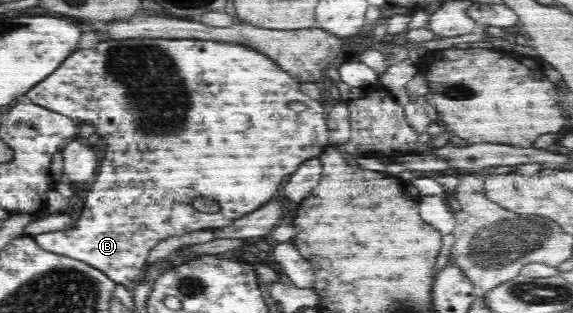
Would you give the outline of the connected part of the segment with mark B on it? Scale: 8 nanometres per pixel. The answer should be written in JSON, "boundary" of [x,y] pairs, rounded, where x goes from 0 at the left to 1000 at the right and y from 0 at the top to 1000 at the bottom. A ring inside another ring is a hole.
{"boundary":[[[241,121],[227,125],[190,125],[171,137],[168,153],[133,157],[126,176],[117,179],[113,195],[94,227],[89,230],[77,256],[72,256],[63,275],[56,278],[45,307],[59,332],[82,345],[84,351],[110,364],[126,377],[134,393],[154,390],[171,409],[171,428],[195,428],[202,447],[188,460],[182,511],[175,524],[171,562],[164,575],[157,613],[150,620],[143,677],[129,716],[117,735],[105,741],[77,741],[59,754],[61,773],[84,805],[119,818],[131,831],[171,856],[176,869],[185,872],[201,907],[215,907],[227,920],[237,895],[244,891],[253,872],[257,831],[262,802],[283,767],[293,754],[335,741],[335,735],[360,735],[360,728],[387,728],[398,722],[405,703],[419,696],[422,684],[433,684],[461,658],[454,645],[469,645],[482,620],[482,610],[492,594],[494,575],[503,575],[520,530],[541,505],[555,505],[572,466],[572,406],[569,390],[571,342],[558,319],[546,319],[532,297],[524,291],[524,259],[506,240],[506,233],[485,217],[478,192],[468,179],[447,166],[447,157],[422,147],[422,141],[398,141],[398,134],[370,134],[370,128],[276,128],[276,121]],[[506,326],[527,326],[534,335],[531,358],[510,358],[503,345]],[[342,633],[370,633],[384,652],[384,677],[377,684],[360,684],[346,677],[335,645]]]}

